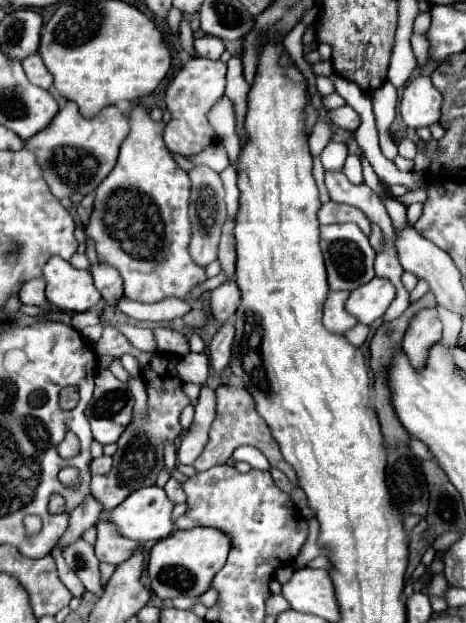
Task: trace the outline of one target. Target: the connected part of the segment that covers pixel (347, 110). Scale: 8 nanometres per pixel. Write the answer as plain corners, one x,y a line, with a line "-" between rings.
349,105
339,107
339,109
331,109
331,111
327,113
327,117
331,119
331,123
335,123
335,125
347,129
347,131
355,131
355,129
361,125
359,115
357,115

